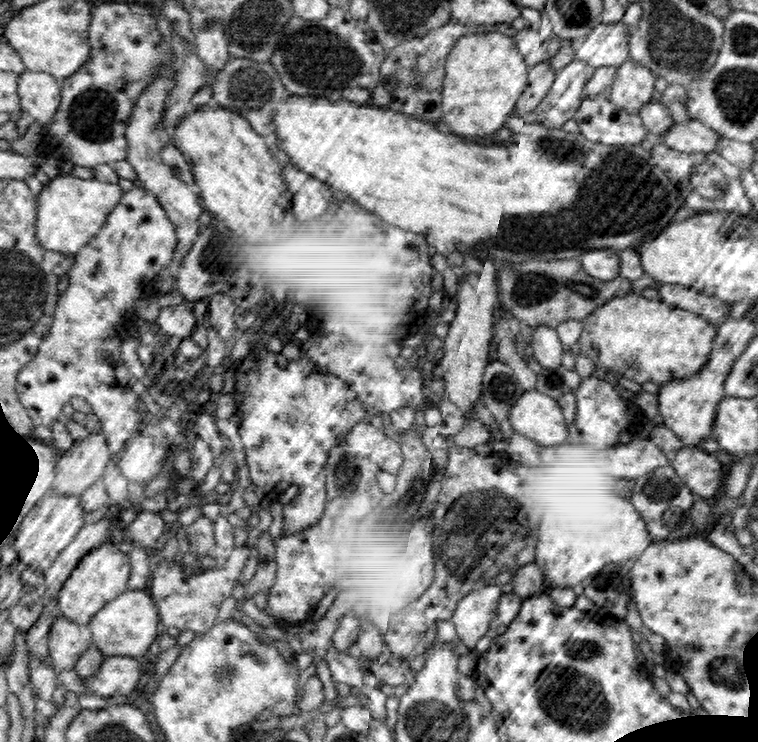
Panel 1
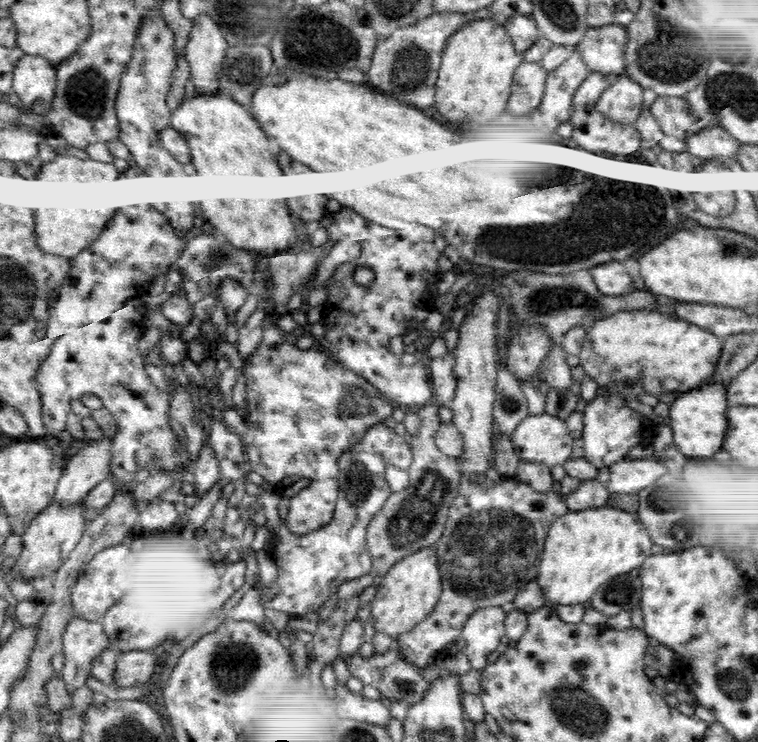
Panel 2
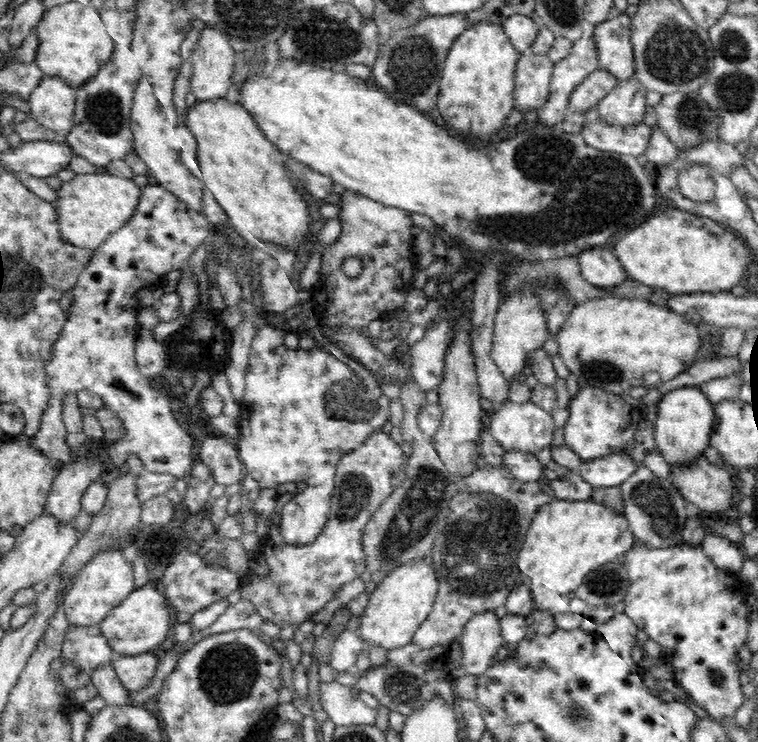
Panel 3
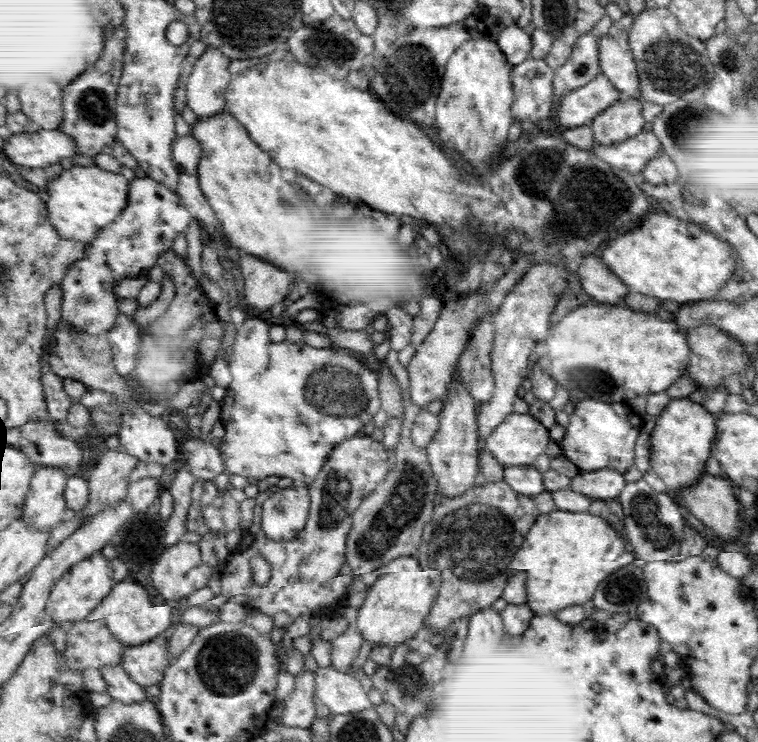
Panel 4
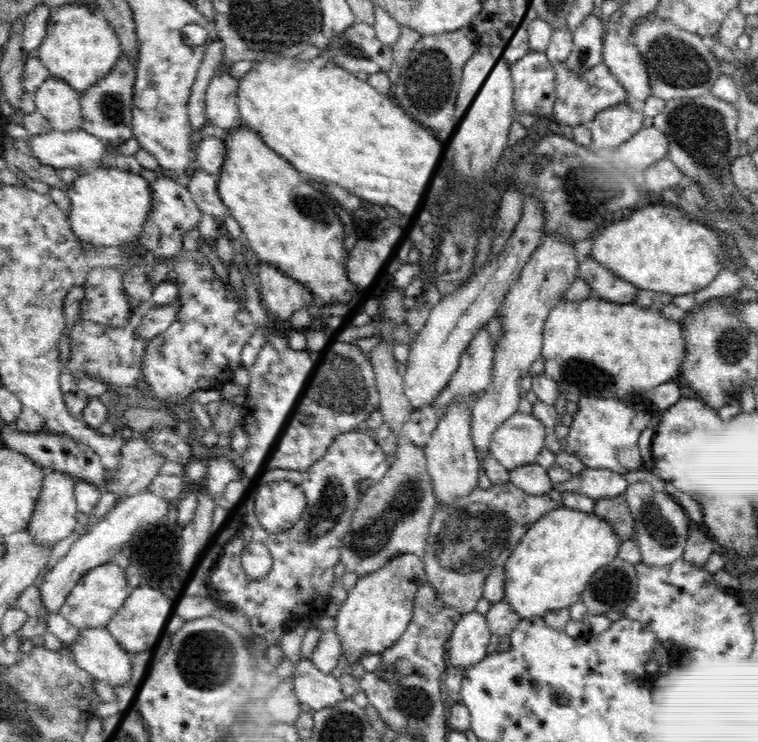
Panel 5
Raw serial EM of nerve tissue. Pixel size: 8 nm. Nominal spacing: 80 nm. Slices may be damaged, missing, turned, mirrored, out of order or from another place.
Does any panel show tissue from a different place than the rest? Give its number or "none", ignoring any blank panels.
none

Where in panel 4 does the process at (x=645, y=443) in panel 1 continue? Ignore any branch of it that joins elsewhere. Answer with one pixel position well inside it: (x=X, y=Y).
(x=602, y=484)

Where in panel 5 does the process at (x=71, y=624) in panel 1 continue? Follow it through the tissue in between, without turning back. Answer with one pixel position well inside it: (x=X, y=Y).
(x=98, y=651)

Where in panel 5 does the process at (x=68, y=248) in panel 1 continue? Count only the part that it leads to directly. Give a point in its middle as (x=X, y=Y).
(x=110, y=206)

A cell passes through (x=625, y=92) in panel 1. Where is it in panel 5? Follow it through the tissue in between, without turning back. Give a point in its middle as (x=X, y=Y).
(x=610, y=128)

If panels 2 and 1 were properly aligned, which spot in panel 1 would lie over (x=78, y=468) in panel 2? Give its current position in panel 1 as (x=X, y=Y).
(x=67, y=470)

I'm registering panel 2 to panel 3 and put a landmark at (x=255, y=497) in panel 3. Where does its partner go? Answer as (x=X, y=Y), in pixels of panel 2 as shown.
(x=257, y=492)

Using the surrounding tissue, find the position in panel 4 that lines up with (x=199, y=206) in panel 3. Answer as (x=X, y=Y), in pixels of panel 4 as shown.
(x=183, y=199)

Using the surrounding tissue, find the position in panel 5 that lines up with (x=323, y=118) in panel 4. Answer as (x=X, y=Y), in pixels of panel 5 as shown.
(x=344, y=123)

